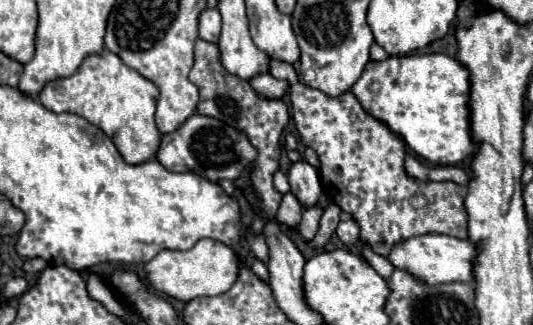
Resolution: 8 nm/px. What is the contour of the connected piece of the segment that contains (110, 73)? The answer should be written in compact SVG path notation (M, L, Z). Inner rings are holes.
M113 52L85 58L79 72L75 72L69 78L53 80L39 94L39 102L47 110L73 112L101 128L111 140L115 140L113 144L127 164L149 162L155 158L159 150L161 132L157 130L153 118L157 98L157 86L133 68L129 68L127 64L123 64L123 60Z

